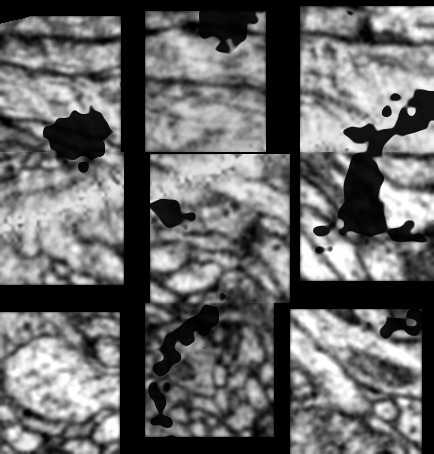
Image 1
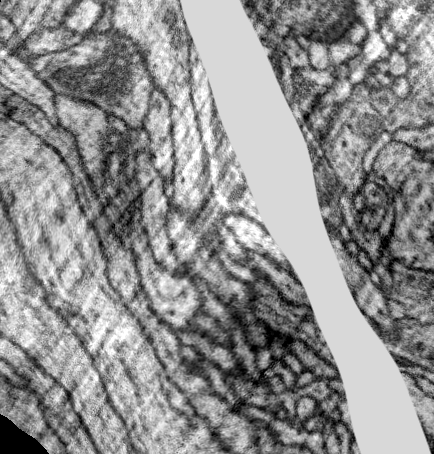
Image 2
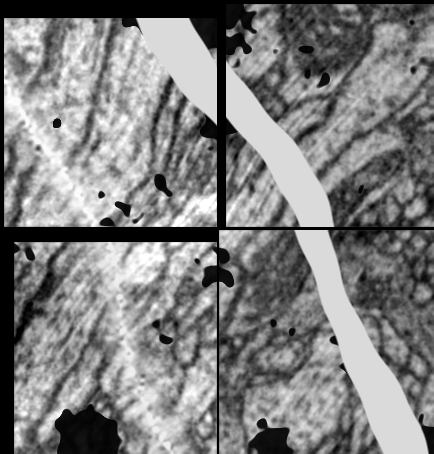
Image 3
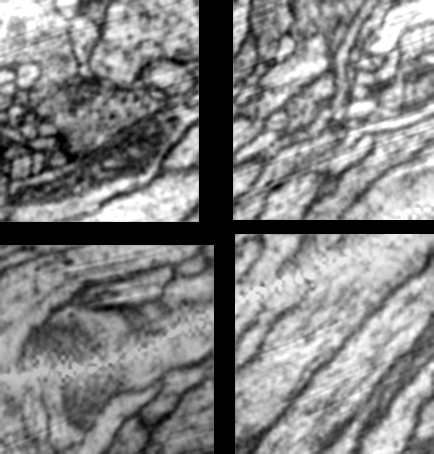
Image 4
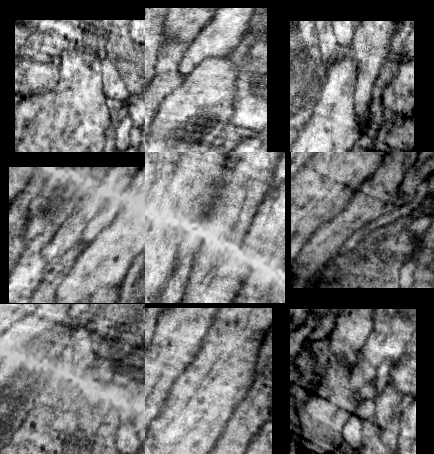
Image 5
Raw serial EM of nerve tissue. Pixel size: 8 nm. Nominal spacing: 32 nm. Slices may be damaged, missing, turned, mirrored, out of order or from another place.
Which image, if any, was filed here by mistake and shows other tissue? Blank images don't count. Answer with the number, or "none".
none

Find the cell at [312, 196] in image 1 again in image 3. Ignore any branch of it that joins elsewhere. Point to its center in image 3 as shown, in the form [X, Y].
[212, 196]

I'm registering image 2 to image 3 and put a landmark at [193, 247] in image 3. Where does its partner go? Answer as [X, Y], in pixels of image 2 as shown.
[183, 250]

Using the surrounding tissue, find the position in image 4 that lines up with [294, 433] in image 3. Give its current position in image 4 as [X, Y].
[175, 1]

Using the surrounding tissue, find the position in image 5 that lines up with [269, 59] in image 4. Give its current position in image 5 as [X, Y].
[364, 415]

